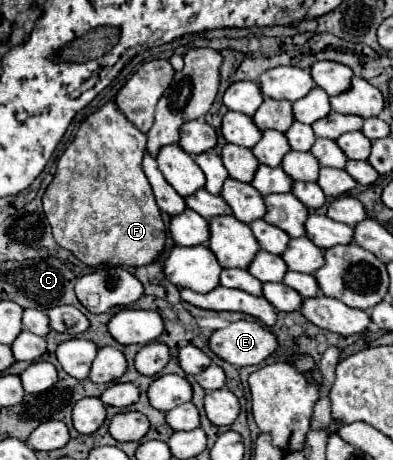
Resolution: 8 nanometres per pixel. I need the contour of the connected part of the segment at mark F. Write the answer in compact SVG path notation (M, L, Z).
M108 102L98 112L88 116L80 126L76 138L58 160L52 184L48 186L42 204L44 214L52 226L56 242L70 250L80 262L88 266L114 264L140 268L156 262L164 254L166 226L162 212L154 200L150 182L142 172L142 156L146 152L146 134L134 128L114 102Z

